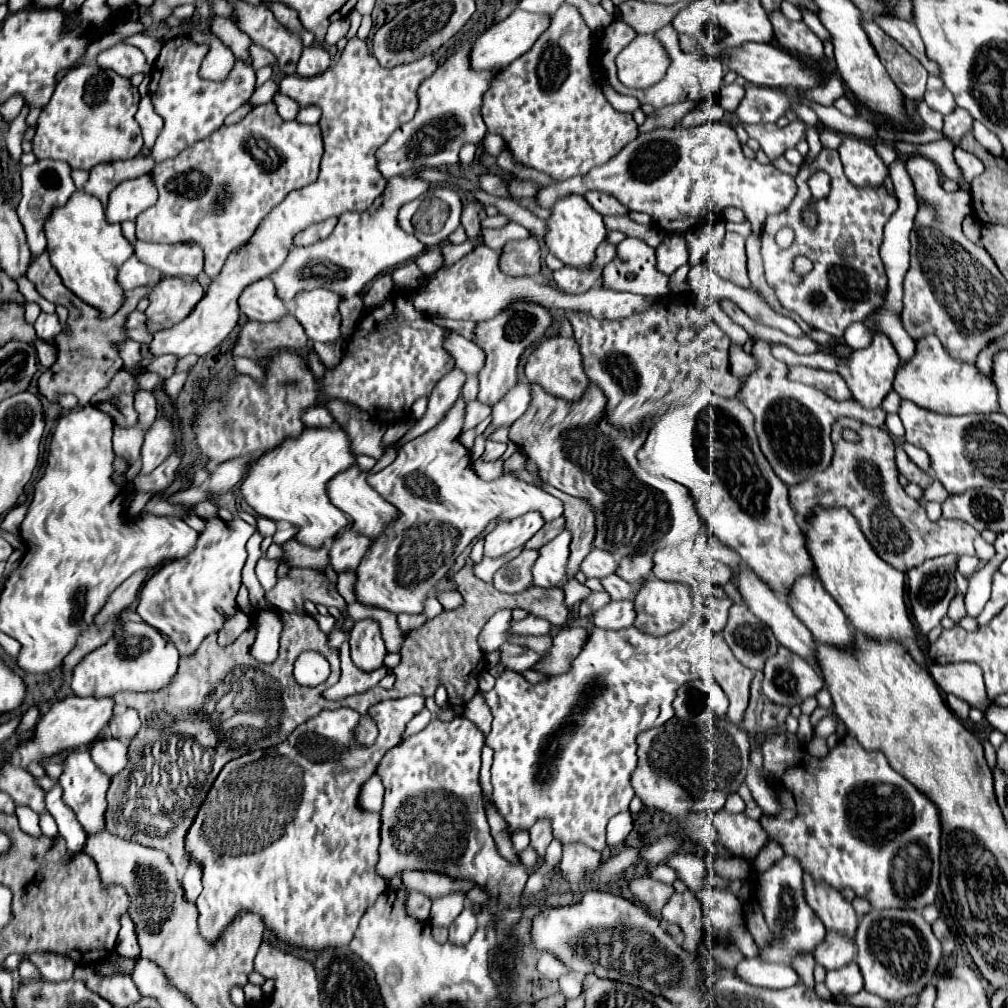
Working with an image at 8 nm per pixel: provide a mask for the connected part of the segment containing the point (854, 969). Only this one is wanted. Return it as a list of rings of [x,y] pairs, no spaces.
[[[849,963],[841,969],[833,969],[827,971],[827,979],[825,979],[829,991],[833,995],[855,995],[863,989],[863,977],[861,971],[855,963]]]

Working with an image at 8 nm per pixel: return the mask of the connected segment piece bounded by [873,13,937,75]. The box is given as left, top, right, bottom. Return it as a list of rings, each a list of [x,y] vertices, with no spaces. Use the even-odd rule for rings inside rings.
[[[887,13],[875,15],[873,21],[889,37],[893,37],[897,43],[901,43],[913,57],[917,57],[931,75],[937,75],[937,67],[933,67],[933,63],[929,63],[929,59],[925,59],[925,47],[921,43],[919,31],[917,31],[917,27],[913,27],[913,23],[909,23],[909,21],[901,19],[901,17],[895,17],[895,15],[887,15]]]

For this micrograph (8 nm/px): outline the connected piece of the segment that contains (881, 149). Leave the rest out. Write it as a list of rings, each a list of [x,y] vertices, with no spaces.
[[[873,145],[875,147],[875,151],[877,151],[877,155],[885,161],[885,165],[891,165],[893,161],[895,161],[895,157],[897,157],[897,153],[895,153],[895,149],[891,149],[889,145]]]

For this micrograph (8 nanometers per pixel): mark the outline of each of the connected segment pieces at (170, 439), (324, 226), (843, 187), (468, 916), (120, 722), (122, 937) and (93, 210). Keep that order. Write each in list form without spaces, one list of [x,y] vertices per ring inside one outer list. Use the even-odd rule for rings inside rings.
[[[159,417],[151,429],[145,433],[145,443],[141,447],[141,475],[151,473],[169,453],[175,451],[175,427],[171,419]]]
[[[329,217],[327,221],[321,221],[321,223],[313,223],[293,237],[293,245],[311,245],[311,243],[317,243],[321,239],[327,239],[335,225],[337,225],[335,217]]]
[[[823,149],[809,167],[801,167],[799,175],[795,177],[795,183],[797,195],[793,203],[785,211],[769,215],[759,235],[763,243],[761,255],[765,261],[765,277],[785,309],[795,311],[813,329],[825,331],[835,341],[841,341],[845,329],[851,323],[865,321],[865,317],[869,317],[871,311],[877,311],[877,307],[883,305],[887,275],[879,257],[879,247],[883,239],[883,227],[897,209],[897,201],[895,197],[887,195],[885,187],[853,187],[843,175],[841,159],[835,149]],[[817,171],[825,171],[831,177],[831,191],[825,199],[817,201],[819,225],[815,231],[809,231],[801,225],[801,211],[811,201],[811,189],[807,189],[807,181]],[[783,227],[791,227],[795,231],[795,241],[789,249],[779,249],[775,243],[775,235]],[[799,237],[803,237],[805,243],[809,243],[809,247],[799,247]],[[797,255],[805,255],[807,259],[811,259],[811,273],[797,275],[793,271],[793,259]]]
[[[465,907],[449,927],[449,941],[455,945],[465,945],[473,937],[475,929],[477,929],[477,917],[471,907]]]
[[[127,709],[125,713],[115,715],[109,723],[111,735],[121,741],[129,741],[139,731],[139,727],[141,727],[141,721],[139,721],[139,715],[135,709]]]
[[[127,915],[121,917],[121,931],[119,931],[115,951],[119,955],[123,955],[123,957],[131,957],[131,959],[139,957],[139,945],[137,945],[137,937],[135,937],[135,927],[133,927],[133,921]]]
[[[75,191],[65,205],[55,207],[47,215],[43,231],[51,263],[61,275],[65,287],[85,303],[97,307],[103,317],[113,315],[123,303],[123,289],[115,279],[117,269],[133,255],[133,245],[123,237],[119,225],[107,221],[99,199],[85,195],[85,191]]]

